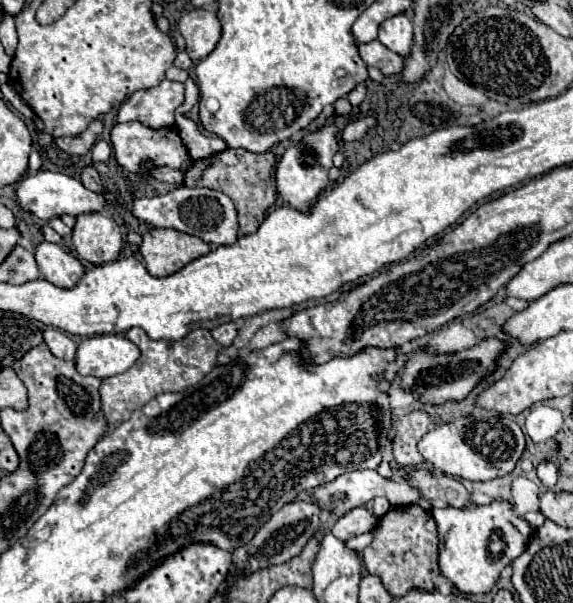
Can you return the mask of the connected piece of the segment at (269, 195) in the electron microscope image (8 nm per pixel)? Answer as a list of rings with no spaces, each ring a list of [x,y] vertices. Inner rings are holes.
[[[227,148],[219,154],[209,156],[207,166],[199,172],[199,160],[193,162],[185,172],[185,186],[203,186],[211,190],[219,190],[227,194],[239,214],[239,234],[251,234],[259,228],[259,224],[265,218],[265,212],[275,204],[275,184],[271,180],[273,166],[275,166],[275,154],[253,154],[249,150],[241,148]]]

